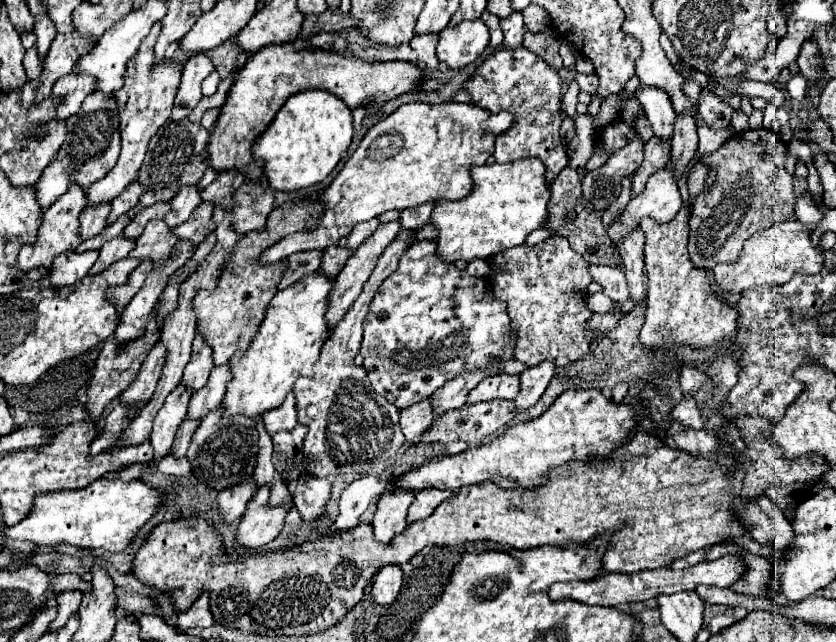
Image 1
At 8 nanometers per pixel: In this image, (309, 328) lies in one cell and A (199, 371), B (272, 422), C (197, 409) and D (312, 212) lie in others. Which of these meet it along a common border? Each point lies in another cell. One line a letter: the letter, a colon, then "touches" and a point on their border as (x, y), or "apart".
A: apart
B: touches (278, 405)
C: touches (229, 382)
D: touches (257, 328)

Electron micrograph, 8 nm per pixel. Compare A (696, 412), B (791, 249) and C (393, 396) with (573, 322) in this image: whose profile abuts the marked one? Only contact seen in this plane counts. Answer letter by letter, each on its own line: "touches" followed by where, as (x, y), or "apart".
A: apart
B: apart
C: touches (507, 313)

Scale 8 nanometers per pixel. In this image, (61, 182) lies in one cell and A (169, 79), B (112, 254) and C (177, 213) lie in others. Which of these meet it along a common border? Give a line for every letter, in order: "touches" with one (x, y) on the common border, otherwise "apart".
A: touches (120, 142)
B: apart
C: apart

